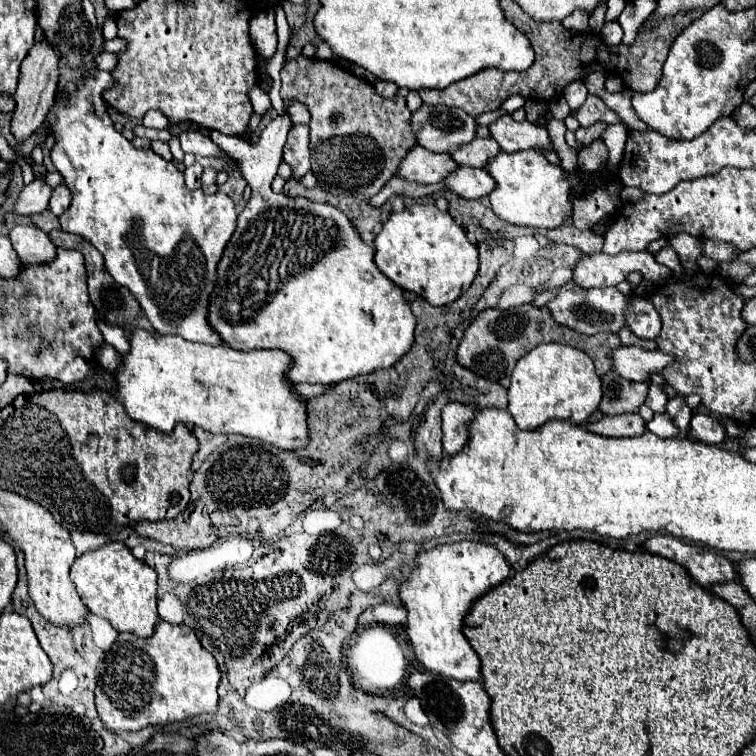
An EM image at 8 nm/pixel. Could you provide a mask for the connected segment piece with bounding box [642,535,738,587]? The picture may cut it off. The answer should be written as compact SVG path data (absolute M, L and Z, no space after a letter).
M668 535L648 537L642 543L642 549L680 563L688 571L688 575L692 575L692 579L696 579L696 583L700 583L702 587L710 587L714 583L738 581L736 567L726 557L716 555L698 545L684 543L676 537Z

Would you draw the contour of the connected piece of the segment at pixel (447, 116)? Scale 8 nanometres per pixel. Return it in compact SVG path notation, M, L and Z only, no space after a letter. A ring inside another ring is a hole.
M422 103L410 117L418 145L434 153L448 153L476 137L476 121L458 107L428 107Z

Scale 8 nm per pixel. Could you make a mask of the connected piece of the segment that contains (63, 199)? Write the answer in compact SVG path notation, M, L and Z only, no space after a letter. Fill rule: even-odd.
M62 183L62 185L54 187L54 191L52 191L50 211L52 211L54 215L62 215L62 213L68 209L68 205L70 205L70 191L68 191L68 187Z

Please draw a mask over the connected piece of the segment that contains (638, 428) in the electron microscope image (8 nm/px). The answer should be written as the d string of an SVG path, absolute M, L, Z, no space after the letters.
M638 413L602 417L596 423L586 423L586 429L604 437L640 437L646 431L646 423Z

